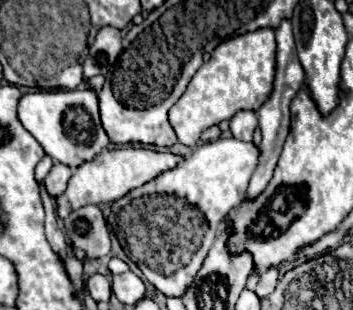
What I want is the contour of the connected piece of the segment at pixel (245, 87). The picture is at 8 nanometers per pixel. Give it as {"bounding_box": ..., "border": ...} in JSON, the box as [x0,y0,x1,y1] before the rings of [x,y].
{"bounding_box":[169,28,275,146],"border":[[[261,28],[221,42],[207,64],[203,64],[191,78],[187,92],[169,110],[169,122],[181,144],[195,146],[203,130],[229,120],[239,110],[259,110],[273,92],[275,76],[275,32]]]}

